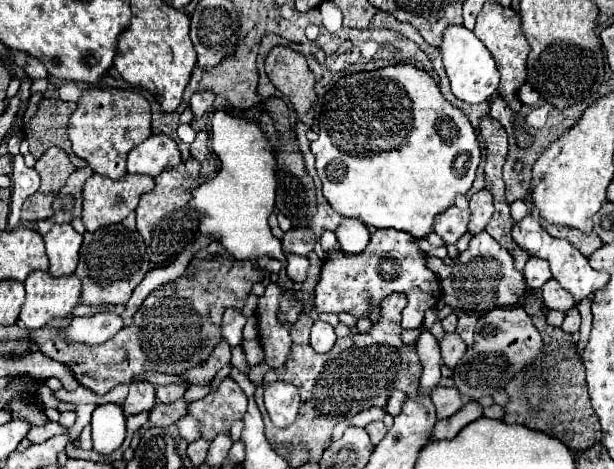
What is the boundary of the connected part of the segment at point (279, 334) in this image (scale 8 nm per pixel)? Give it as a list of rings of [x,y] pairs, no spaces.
[[[269,283],[263,297],[259,297],[257,307],[257,321],[259,321],[259,341],[265,351],[265,361],[249,371],[249,379],[253,383],[259,383],[269,369],[283,367],[289,349],[291,349],[291,337],[289,329],[291,325],[281,325],[277,319],[279,311],[279,299],[285,291],[277,289],[275,283]]]

